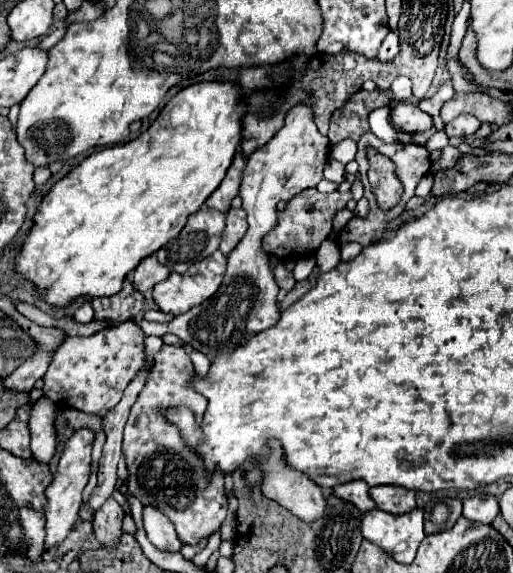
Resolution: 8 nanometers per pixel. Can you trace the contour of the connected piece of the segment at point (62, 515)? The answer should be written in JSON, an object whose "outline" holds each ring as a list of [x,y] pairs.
{"outline":[[[81,428],[65,442],[65,448],[61,452],[61,460],[59,460],[57,472],[53,476],[53,482],[45,490],[45,496],[47,496],[47,504],[43,506],[45,530],[47,530],[45,544],[43,544],[45,550],[57,548],[67,538],[67,534],[71,532],[71,528],[77,522],[77,512],[79,512],[79,506],[81,506],[81,492],[83,492],[85,484],[89,482],[93,438],[95,438],[95,434],[89,428]]]}

